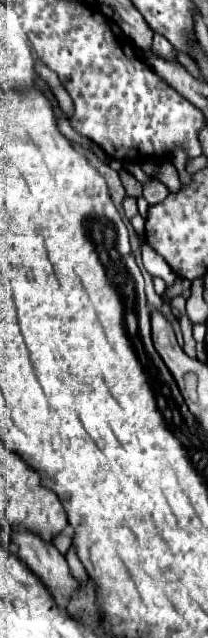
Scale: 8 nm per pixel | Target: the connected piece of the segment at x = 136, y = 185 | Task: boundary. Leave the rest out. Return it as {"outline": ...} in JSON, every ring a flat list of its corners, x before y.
{"outline":[[121,172,121,182,123,182,123,188,125,188,127,196,139,198,139,196,143,194,143,186,141,186,141,182,135,180,133,174,129,174,129,172]]}

